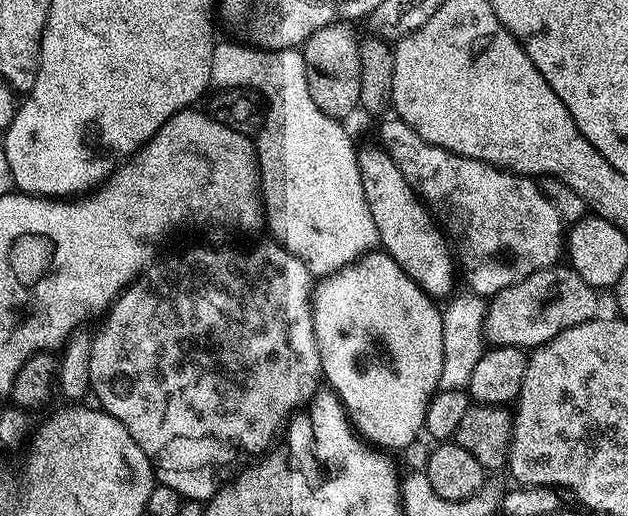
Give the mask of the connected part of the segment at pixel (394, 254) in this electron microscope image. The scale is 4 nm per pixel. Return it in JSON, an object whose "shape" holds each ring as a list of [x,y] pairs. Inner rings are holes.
{"shape":[[[362,147],[357,153],[357,165],[363,182],[363,194],[367,198],[367,210],[371,210],[371,218],[375,218],[380,247],[391,258],[395,258],[395,262],[399,262],[401,269],[428,296],[448,297],[454,291],[455,256],[446,233],[439,227],[432,211],[414,192],[407,178],[403,178],[403,174],[397,169],[395,162],[391,162],[383,148]]]}

